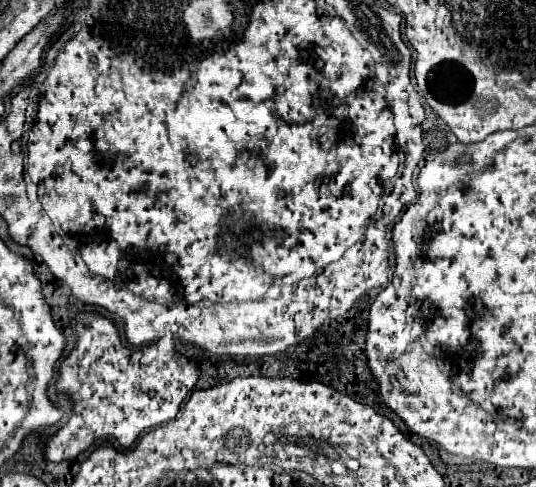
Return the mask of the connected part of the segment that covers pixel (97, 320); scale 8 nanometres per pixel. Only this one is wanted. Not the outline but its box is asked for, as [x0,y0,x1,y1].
[45,314,197,460]

